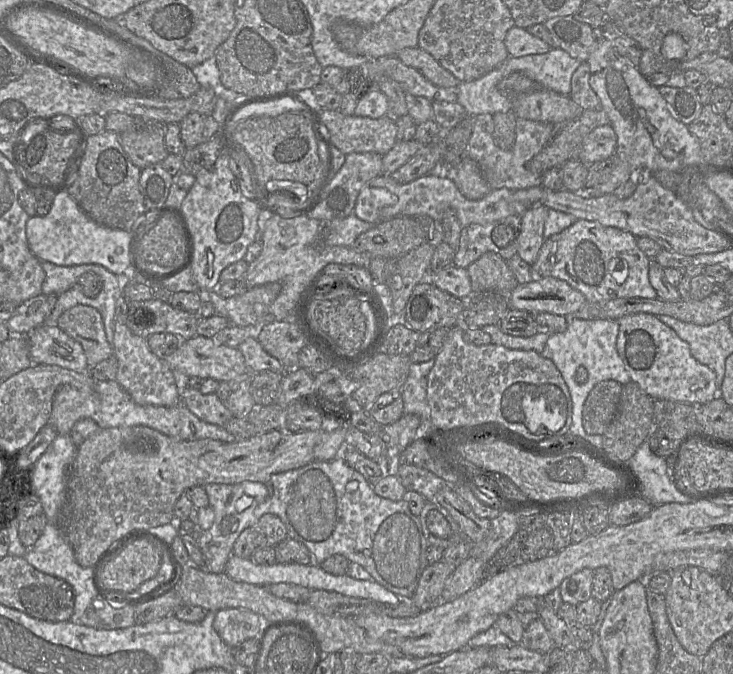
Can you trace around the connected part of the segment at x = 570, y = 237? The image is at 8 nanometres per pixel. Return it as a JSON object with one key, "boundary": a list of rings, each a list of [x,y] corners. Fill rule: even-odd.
{"boundary":[[[577,219],[568,228],[544,240],[531,267],[536,277],[552,276],[564,280],[581,292],[587,302],[602,304],[616,298],[657,298],[648,277],[650,261],[638,247],[637,237],[630,232],[596,221]],[[614,259],[620,259],[628,268],[627,279],[622,284],[614,279],[611,271]]]}

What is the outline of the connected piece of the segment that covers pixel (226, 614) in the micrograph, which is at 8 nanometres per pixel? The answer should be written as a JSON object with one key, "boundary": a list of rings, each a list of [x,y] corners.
{"boundary":[[[227,608],[216,612],[213,627],[223,642],[234,648],[248,639],[258,641],[269,624],[248,609]]]}

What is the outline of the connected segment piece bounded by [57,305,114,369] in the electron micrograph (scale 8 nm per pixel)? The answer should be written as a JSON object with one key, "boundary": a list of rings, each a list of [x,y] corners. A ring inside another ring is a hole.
{"boundary":[[[76,305],[57,320],[57,327],[76,340],[82,347],[89,369],[114,355],[109,345],[101,314],[87,305]]]}

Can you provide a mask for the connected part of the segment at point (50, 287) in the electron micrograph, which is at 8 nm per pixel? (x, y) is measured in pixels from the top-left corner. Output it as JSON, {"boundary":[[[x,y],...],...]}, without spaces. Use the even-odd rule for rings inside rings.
{"boundary":[[[41,261],[41,267],[45,273],[45,280],[42,284],[42,293],[45,295],[60,294],[68,291],[85,272],[94,272],[90,264],[75,266],[58,266],[47,261]]]}

